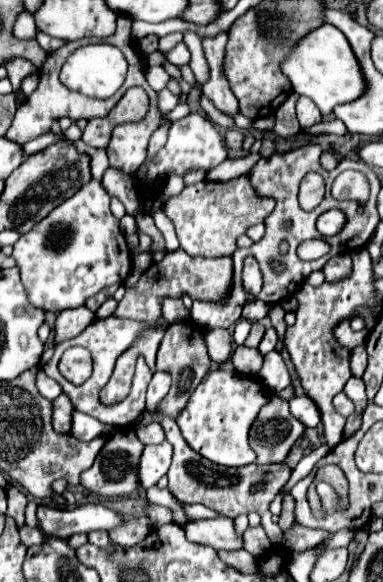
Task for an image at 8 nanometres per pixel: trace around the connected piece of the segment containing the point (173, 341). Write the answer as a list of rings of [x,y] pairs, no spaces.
[[[191,320],[191,324],[171,324],[161,340],[161,346],[157,350],[157,368],[163,370],[167,368],[173,376],[173,384],[171,384],[171,390],[169,394],[159,402],[159,408],[157,412],[161,416],[171,416],[171,418],[177,418],[181,412],[183,412],[183,406],[187,406],[187,398],[191,398],[191,392],[199,386],[199,382],[203,380],[203,376],[209,372],[209,364],[211,364],[211,358],[207,356],[207,348],[205,348],[205,342],[203,342],[203,336],[201,336],[201,328]]]

